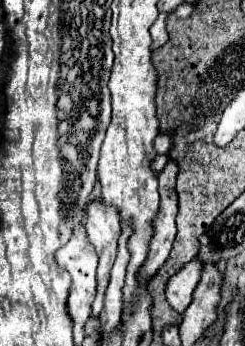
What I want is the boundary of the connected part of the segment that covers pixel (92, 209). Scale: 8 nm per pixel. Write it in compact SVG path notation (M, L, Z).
M92 201L90 207L86 207L86 223L88 231L88 241L96 249L96 255L100 259L98 263L98 295L92 305L92 315L98 317L102 307L104 307L104 297L106 297L106 287L110 283L110 271L112 263L116 259L116 249L118 249L118 237L120 237L120 221L112 211L104 211L100 207L100 201Z

